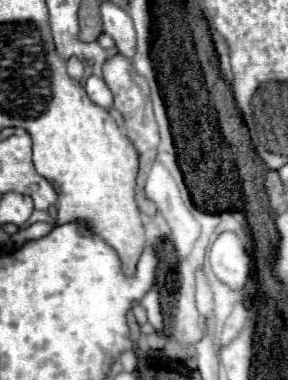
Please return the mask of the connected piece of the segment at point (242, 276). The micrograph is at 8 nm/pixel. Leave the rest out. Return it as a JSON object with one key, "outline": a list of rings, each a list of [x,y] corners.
{"outline":[[[235,231],[221,233],[209,249],[209,263],[215,277],[229,289],[245,287],[251,273],[251,257],[245,251],[245,241]]]}

